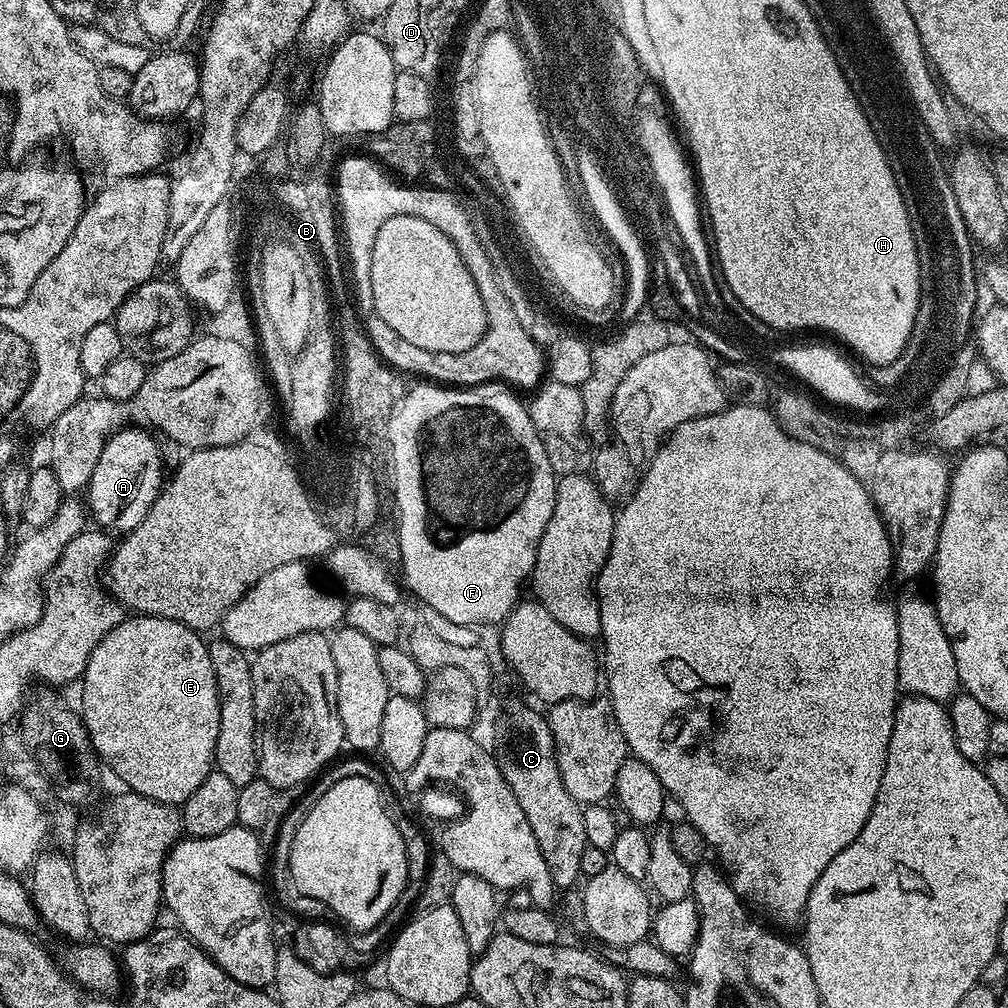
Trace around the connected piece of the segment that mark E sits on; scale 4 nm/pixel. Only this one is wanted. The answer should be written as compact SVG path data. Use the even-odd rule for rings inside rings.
M129 615L121 624L114 626L114 630L107 632L102 638L102 642L98 642L98 646L94 646L82 677L84 689L80 692L80 704L78 703L78 711L88 731L92 749L100 757L103 767L107 771L109 768L124 783L123 787L127 791L137 792L146 798L154 798L158 802L166 802L177 806L183 806L190 798L190 794L194 794L194 790L198 790L198 786L202 786L202 782L206 782L208 775L214 771L216 762L220 699L218 698L218 686L214 678L214 666L210 666L208 645L205 637L200 636L203 635L197 629L188 628L184 624L167 620L161 616Z

